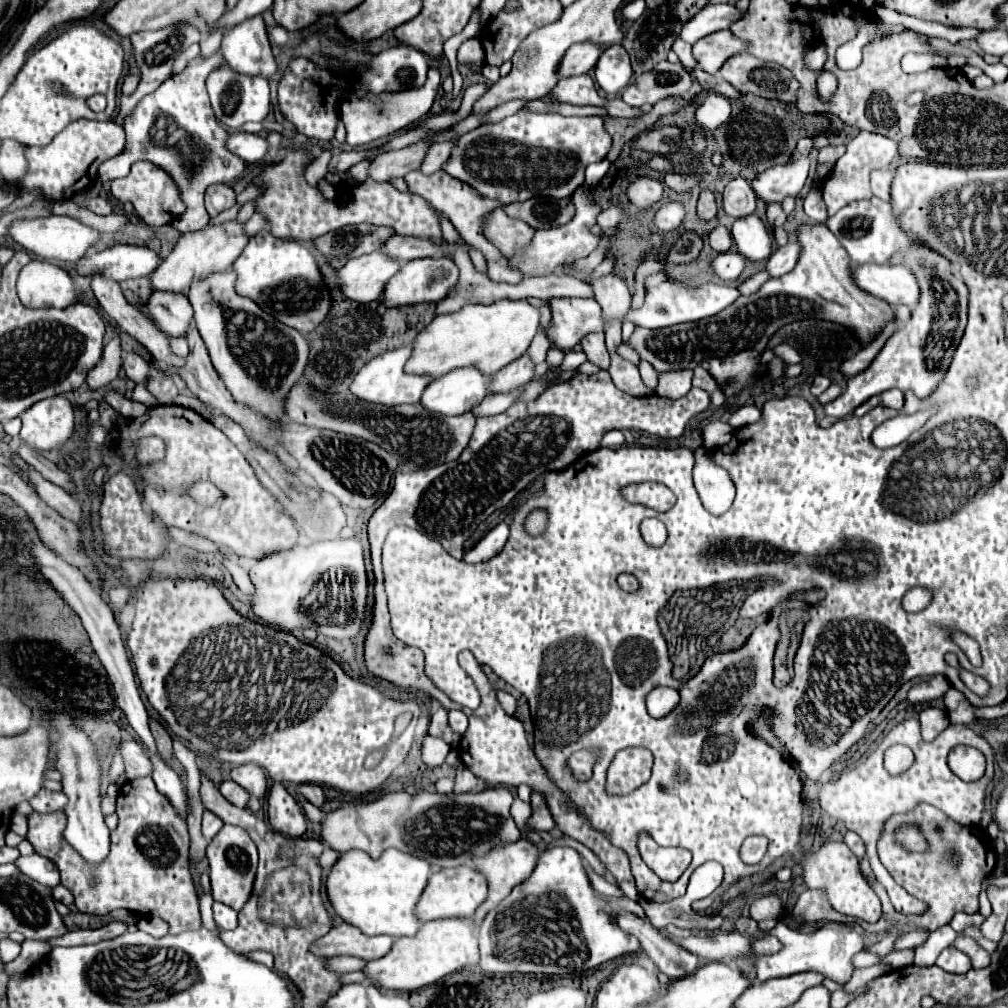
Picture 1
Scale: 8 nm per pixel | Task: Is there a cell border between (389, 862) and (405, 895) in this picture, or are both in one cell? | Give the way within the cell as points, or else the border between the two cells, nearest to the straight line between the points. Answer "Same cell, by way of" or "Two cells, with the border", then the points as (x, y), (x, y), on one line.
Same cell, by way of (404, 877)

